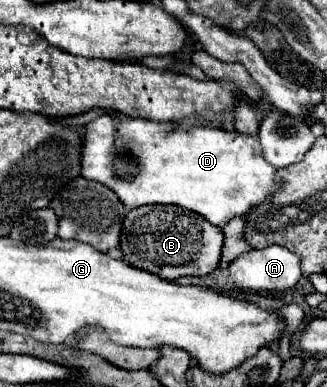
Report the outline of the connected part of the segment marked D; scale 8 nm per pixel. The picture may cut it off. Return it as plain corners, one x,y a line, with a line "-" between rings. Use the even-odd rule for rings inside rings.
105,114
95,118
85,128
85,146
81,158
81,176
101,182
119,196
127,208
143,204
177,204
207,218
211,224
227,224
235,216
243,216
259,204
271,200
281,192
277,168
273,168
261,152
257,136
233,130
195,126
191,130
131,118
121,122
115,130
113,120
-
113,152
129,152
137,164
139,174
133,182
121,180
113,170

